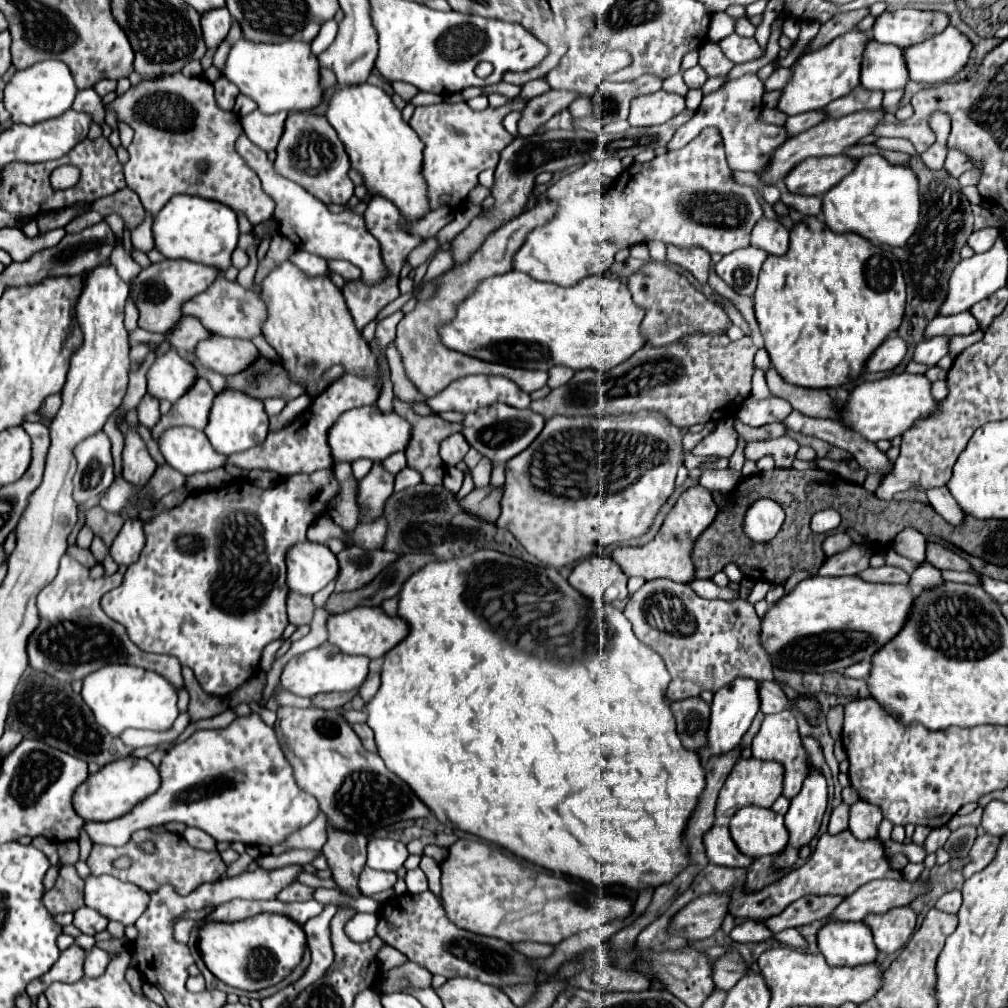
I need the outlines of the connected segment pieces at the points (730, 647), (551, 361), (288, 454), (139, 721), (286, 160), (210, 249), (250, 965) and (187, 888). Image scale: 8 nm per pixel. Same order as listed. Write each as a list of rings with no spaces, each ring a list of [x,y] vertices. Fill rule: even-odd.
[[[658,578],[658,580],[644,582],[644,586],[628,598],[624,614],[632,622],[636,636],[662,656],[672,676],[668,692],[666,692],[670,702],[690,698],[690,696],[700,696],[702,690],[716,692],[724,688],[726,684],[734,682],[736,678],[752,678],[758,682],[774,680],[770,658],[766,656],[764,648],[758,642],[760,620],[754,612],[754,606],[742,598],[706,600],[706,598],[700,598],[688,584],[678,584],[674,580]]]
[[[510,270],[482,280],[472,294],[456,304],[456,316],[450,322],[440,324],[436,330],[446,348],[484,362],[498,362],[528,370],[550,370],[552,366],[566,364],[572,370],[594,368],[608,372],[608,368],[622,364],[644,346],[640,336],[642,318],[644,310],[632,302],[628,286],[620,280],[608,276],[586,276],[578,284],[566,288],[552,282],[536,282],[522,272]]]
[[[398,310],[392,316],[384,318],[382,322],[378,322],[376,326],[376,346],[372,348],[372,354],[376,358],[376,372],[370,376],[356,376],[356,374],[346,374],[340,380],[336,380],[334,384],[330,384],[320,396],[314,398],[312,406],[302,412],[298,418],[294,418],[288,426],[274,430],[268,434],[268,438],[260,444],[254,446],[246,452],[238,452],[238,454],[230,454],[226,464],[236,464],[236,468],[240,470],[274,470],[280,476],[292,476],[292,474],[312,474],[316,470],[322,468],[330,468],[332,466],[332,452],[330,452],[330,444],[328,444],[328,430],[332,428],[332,424],[340,418],[340,414],[344,414],[350,408],[358,408],[364,404],[376,404],[376,400],[380,398],[382,392],[382,364],[380,364],[380,354],[386,352],[388,344],[394,340],[396,336],[396,324],[404,318],[404,312]]]
[[[108,664],[84,678],[82,698],[94,712],[94,718],[112,736],[120,736],[128,728],[166,732],[172,728],[180,710],[176,706],[176,688],[156,672],[126,664]]]
[[[292,112],[286,118],[284,134],[276,148],[278,156],[274,160],[274,168],[288,180],[294,180],[310,194],[318,196],[324,204],[346,204],[354,194],[354,184],[348,176],[350,160],[344,150],[344,144],[336,136],[336,130],[328,124],[322,114],[312,112]]]
[[[180,194],[172,196],[170,202],[154,216],[152,232],[156,248],[166,258],[186,258],[216,266],[220,272],[224,272],[230,266],[230,256],[238,242],[238,220],[232,208],[218,204],[216,200]]]
[[[258,914],[250,920],[240,920],[234,924],[208,922],[200,928],[200,954],[208,970],[224,984],[240,990],[262,990],[262,988],[276,986],[302,962],[304,950],[306,950],[306,932],[302,930],[302,926],[290,920],[288,916],[280,916],[280,914]]]
[[[138,830],[134,832],[134,836],[130,838],[128,844],[124,846],[106,846],[106,844],[94,844],[92,852],[88,856],[88,866],[92,870],[92,874],[112,874],[122,882],[132,882],[140,888],[144,888],[146,892],[156,890],[160,884],[170,882],[176,892],[180,896],[190,894],[194,888],[198,888],[204,882],[214,882],[220,880],[220,876],[226,872],[226,864],[220,858],[218,850],[198,850],[192,848],[182,836],[172,834],[172,832],[164,832],[164,834],[152,834],[150,830]],[[142,842],[152,842],[154,844],[154,852],[146,854],[144,850],[140,850],[138,846]],[[120,856],[128,856],[132,860],[132,866],[126,870],[116,870],[114,868],[114,860]]]

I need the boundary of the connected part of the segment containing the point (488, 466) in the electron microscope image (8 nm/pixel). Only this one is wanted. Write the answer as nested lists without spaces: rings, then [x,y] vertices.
[[[482,458],[482,460],[476,464],[476,468],[472,470],[472,476],[474,476],[476,488],[486,486],[486,484],[490,482],[490,476],[492,476],[492,462],[486,460],[486,458]]]

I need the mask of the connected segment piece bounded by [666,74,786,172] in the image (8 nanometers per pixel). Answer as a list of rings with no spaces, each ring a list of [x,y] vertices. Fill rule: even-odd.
[[[746,74],[738,80],[730,80],[720,90],[704,96],[694,116],[674,132],[674,138],[666,146],[668,150],[678,150],[686,146],[694,136],[698,136],[706,126],[716,126],[724,134],[724,148],[726,160],[732,170],[748,170],[760,172],[766,168],[770,154],[776,146],[786,140],[786,132],[782,126],[766,124],[760,120],[761,106],[763,106],[764,84],[758,80],[756,74]]]

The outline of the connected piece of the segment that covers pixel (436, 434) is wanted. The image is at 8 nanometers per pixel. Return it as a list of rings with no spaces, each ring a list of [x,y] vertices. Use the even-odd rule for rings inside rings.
[[[396,400],[394,410],[400,412],[412,426],[414,434],[406,448],[408,466],[418,470],[426,484],[443,484],[446,465],[439,455],[439,445],[442,438],[461,432],[462,424],[450,424],[438,414],[431,414],[428,418],[422,418],[412,412],[412,408],[406,402]]]

